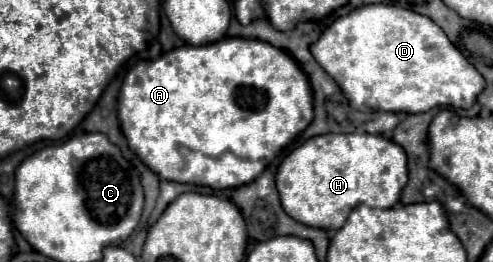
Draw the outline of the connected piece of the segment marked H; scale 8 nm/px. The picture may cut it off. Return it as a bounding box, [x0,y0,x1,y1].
[277,133,407,229]

